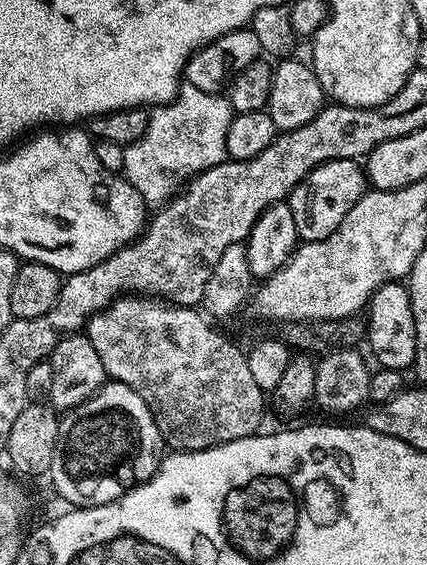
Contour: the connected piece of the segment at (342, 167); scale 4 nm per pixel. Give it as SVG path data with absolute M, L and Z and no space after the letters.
M335 159L316 167L309 172L304 181L300 181L289 193L287 203L291 207L291 215L295 215L295 231L302 242L326 241L330 235L343 223L347 211L355 207L357 200L367 192L367 178L365 170L357 161L351 159Z

